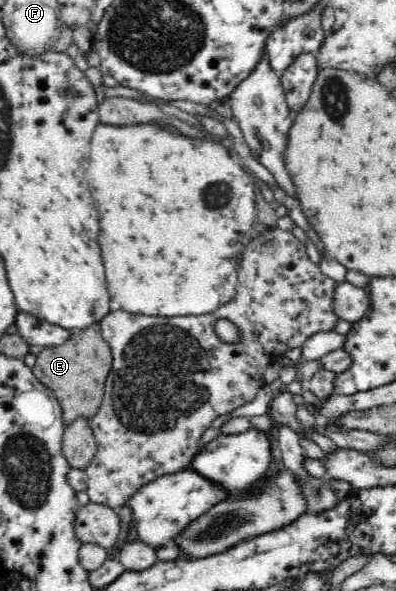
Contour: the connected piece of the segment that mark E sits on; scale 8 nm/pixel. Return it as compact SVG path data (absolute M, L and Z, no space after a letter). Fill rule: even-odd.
M99 322L69 335L61 345L45 347L35 355L35 363L31 367L32 372L37 376L39 382L53 391L53 395L58 399L65 426L71 425L79 417L89 419L97 414L97 409L100 408L99 405L103 399L105 377L109 375L111 369L112 359L109 347L110 345L102 336ZM81 369L83 369L83 377L89 377L89 379L83 379L83 383L79 383ZM95 389L97 389L97 393L101 393L99 395L101 399L95 395Z

